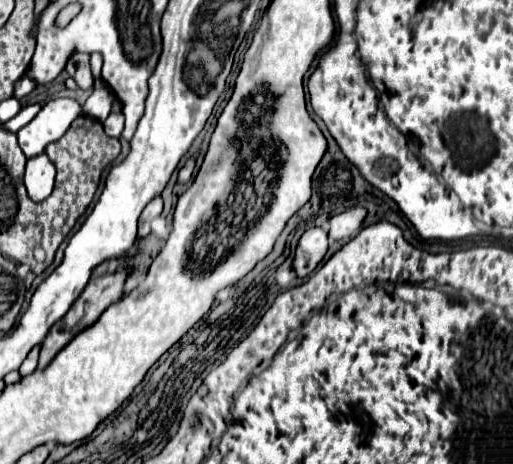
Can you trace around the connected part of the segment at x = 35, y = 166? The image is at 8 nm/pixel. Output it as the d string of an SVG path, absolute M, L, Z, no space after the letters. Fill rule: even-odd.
M39 154L27 160L25 186L31 200L35 202L45 200L53 192L53 182L55 182L55 164L49 160L47 154Z

